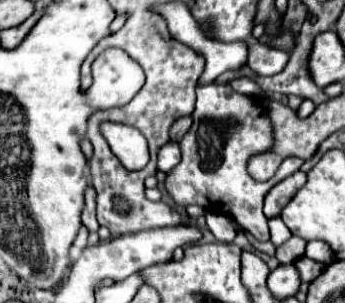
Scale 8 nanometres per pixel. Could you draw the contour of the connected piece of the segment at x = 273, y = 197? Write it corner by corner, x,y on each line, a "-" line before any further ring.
295,172
291,176
287,176
285,180
281,180
279,184
275,184
269,194
265,196
265,216
279,216
283,206
295,196
295,192
305,184
305,174
303,172

